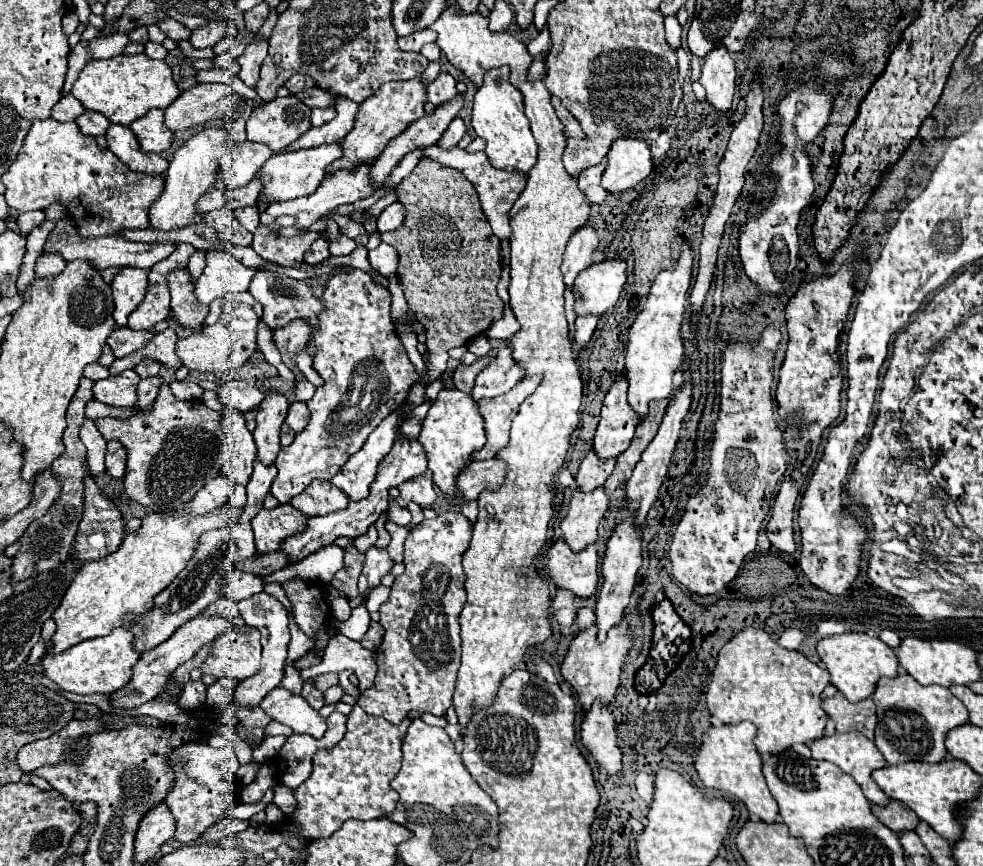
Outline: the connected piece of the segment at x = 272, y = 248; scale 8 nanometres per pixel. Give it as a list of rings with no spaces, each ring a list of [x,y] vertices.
[[[259,226],[253,234],[253,250],[271,262],[281,266],[293,266],[303,262],[303,254],[309,250],[311,242],[317,238],[317,232],[307,232],[293,238],[275,238],[269,228]]]

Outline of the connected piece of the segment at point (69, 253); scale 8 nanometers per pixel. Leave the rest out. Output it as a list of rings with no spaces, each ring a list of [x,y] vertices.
[[[63,218],[51,230],[51,234],[45,242],[45,250],[55,250],[55,252],[63,254],[65,260],[85,260],[95,270],[105,270],[109,266],[151,268],[153,264],[157,264],[159,260],[165,260],[175,250],[175,242],[157,242],[157,244],[153,244],[153,242],[131,242],[131,240],[125,240],[119,236],[91,238],[91,240],[89,238],[75,238],[75,226],[71,226],[71,222],[67,222],[67,218]]]

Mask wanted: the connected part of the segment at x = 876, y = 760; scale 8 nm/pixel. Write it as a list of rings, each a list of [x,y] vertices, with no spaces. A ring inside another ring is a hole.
[[[837,732],[837,734],[833,734],[833,736],[823,736],[823,738],[813,740],[809,748],[811,748],[811,754],[813,754],[815,760],[833,762],[833,764],[837,764],[845,774],[849,774],[849,776],[863,788],[863,794],[865,794],[865,798],[867,798],[869,802],[873,802],[873,804],[887,804],[887,802],[889,802],[889,798],[885,796],[885,792],[871,780],[871,772],[873,772],[875,768],[881,768],[881,766],[887,764],[885,758],[883,758],[883,754],[877,750],[877,746],[875,746],[873,740],[865,738],[865,736],[859,734],[859,732],[845,732],[845,734],[839,734],[839,732]]]

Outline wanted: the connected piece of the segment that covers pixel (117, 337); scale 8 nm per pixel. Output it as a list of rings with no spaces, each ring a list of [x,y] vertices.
[[[125,326],[125,328],[117,328],[107,338],[107,344],[111,346],[115,358],[123,358],[123,356],[147,346],[147,342],[151,342],[153,336],[155,336],[155,330],[131,330]]]

